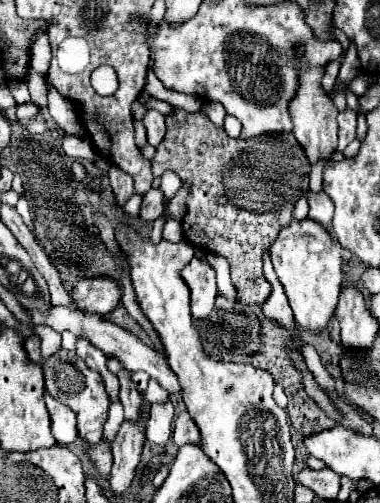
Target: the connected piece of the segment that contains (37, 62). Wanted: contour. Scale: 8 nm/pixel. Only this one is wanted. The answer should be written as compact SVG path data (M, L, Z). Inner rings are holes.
M43 33L30 47L30 56L30 67L39 73L46 74L51 61L51 48L46 33Z

